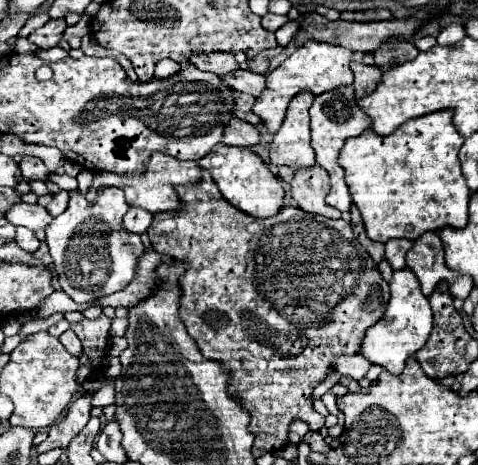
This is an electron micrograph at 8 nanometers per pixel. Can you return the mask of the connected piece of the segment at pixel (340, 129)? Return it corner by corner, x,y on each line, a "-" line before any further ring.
353,87
335,89
333,93
323,93
321,97
315,97
309,113
311,113
311,147
315,151
315,161
321,169
325,169
329,173
331,191
327,195
327,205
331,205
339,211
349,211
351,209
351,193
345,185
343,169
337,165
337,157
339,157
339,151
345,145
345,141
349,137
361,135
369,127
369,123
365,121
365,117
361,117
361,109
357,111
357,95
355,95

